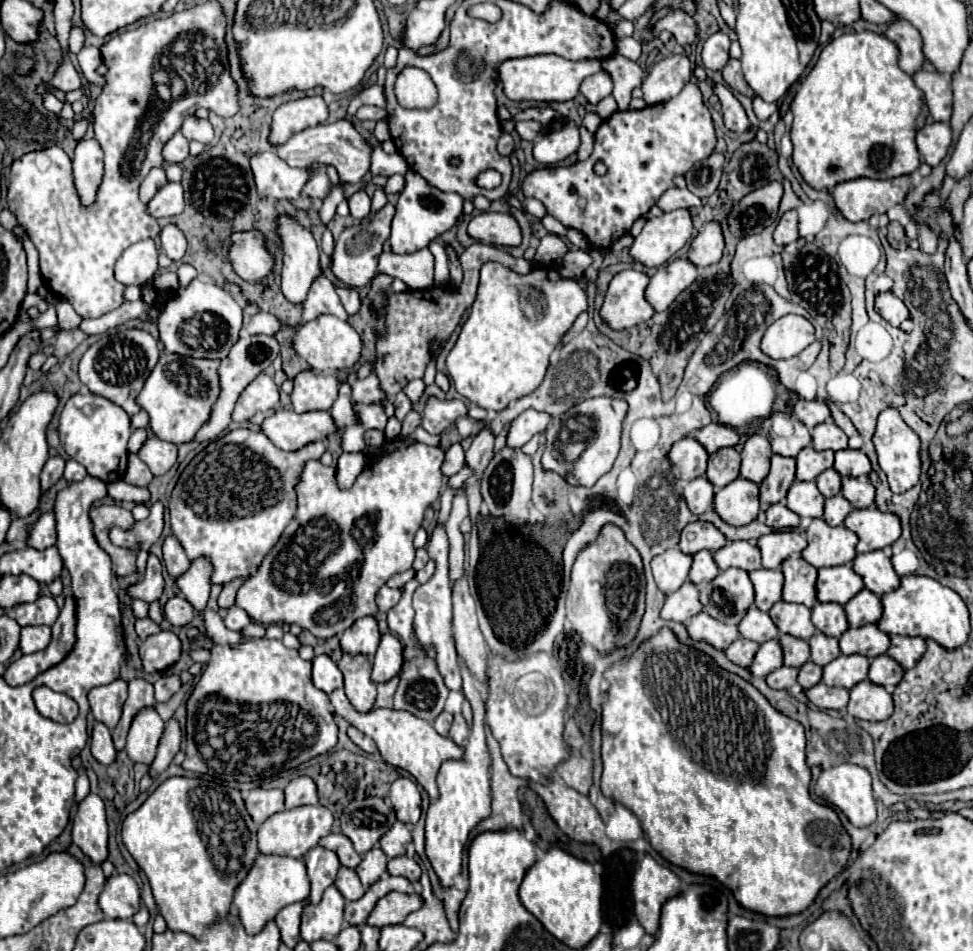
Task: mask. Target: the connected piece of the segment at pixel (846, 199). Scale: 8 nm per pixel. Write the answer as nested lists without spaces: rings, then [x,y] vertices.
[[[898,176],[894,180],[858,178],[838,184],[832,198],[846,220],[862,222],[872,214],[884,214],[888,208],[900,204],[908,194],[908,184],[910,176]]]

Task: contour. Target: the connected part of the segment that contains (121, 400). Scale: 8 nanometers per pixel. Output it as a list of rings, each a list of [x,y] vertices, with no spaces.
[[[122,328],[112,334],[102,334],[82,356],[80,360],[80,380],[90,388],[90,392],[100,394],[114,404],[122,406],[130,416],[134,416],[138,408],[138,392],[152,372],[154,364],[160,358],[158,342],[152,334],[142,328]]]

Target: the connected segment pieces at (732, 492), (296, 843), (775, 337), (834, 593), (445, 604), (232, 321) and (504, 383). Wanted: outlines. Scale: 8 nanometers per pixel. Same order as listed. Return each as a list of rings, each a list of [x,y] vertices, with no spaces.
[[[736,478],[728,486],[720,488],[714,496],[716,514],[730,526],[746,526],[756,520],[758,504],[758,484]]]
[[[300,806],[294,810],[284,810],[270,816],[258,828],[258,848],[262,854],[276,854],[276,856],[290,856],[302,858],[310,848],[318,844],[318,840],[332,830],[332,812],[328,808],[318,806]]]
[[[796,314],[782,316],[762,336],[762,352],[774,360],[788,360],[814,342],[814,326]]]
[[[830,566],[818,570],[816,598],[818,602],[838,602],[846,604],[864,588],[862,578],[852,570],[852,566]]]
[[[436,524],[434,532],[426,544],[426,550],[430,558],[436,560],[436,572],[434,576],[420,588],[416,588],[412,606],[416,612],[414,624],[416,624],[416,636],[422,642],[422,646],[432,644],[436,648],[436,662],[438,670],[442,672],[444,684],[452,692],[462,692],[462,678],[458,670],[458,654],[454,648],[454,636],[452,636],[452,590],[448,580],[448,540],[446,540],[446,528],[444,524]]]
[[[192,280],[186,288],[180,288],[178,292],[174,292],[158,316],[160,342],[164,344],[164,348],[168,352],[174,352],[180,356],[192,356],[192,358],[214,358],[214,360],[226,358],[230,348],[238,340],[240,328],[242,328],[242,306],[218,284],[202,282],[202,280]]]
[[[486,262],[480,270],[480,284],[470,316],[462,326],[458,342],[446,358],[448,376],[452,378],[458,394],[484,410],[500,412],[508,406],[508,402],[534,392],[534,388],[538,388],[546,376],[550,354],[560,344],[562,336],[572,328],[578,314],[586,308],[588,300],[578,282],[562,278],[556,268],[534,268],[526,276],[518,276],[498,262]]]

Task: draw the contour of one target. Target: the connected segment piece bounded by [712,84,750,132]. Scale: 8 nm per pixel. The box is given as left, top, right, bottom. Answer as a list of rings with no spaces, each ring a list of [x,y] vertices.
[[[712,84],[712,90],[720,98],[726,128],[732,132],[746,132],[750,122],[748,122],[748,116],[744,112],[742,104],[734,98],[734,94],[724,84]]]

